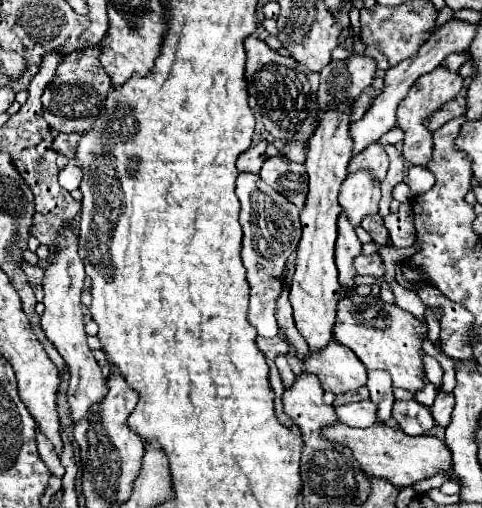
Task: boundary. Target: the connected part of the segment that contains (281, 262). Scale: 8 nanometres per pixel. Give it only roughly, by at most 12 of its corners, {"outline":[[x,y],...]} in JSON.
{"outline":[[239,173],[247,319],[277,337],[277,297],[301,239],[299,209]]}

